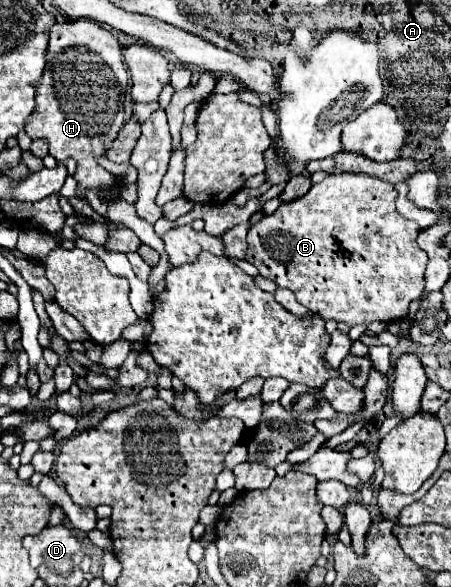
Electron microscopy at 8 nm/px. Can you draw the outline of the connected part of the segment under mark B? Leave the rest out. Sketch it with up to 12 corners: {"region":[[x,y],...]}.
{"region":[[329,175],[249,229],[245,259],[351,327],[425,289],[393,185]]}

